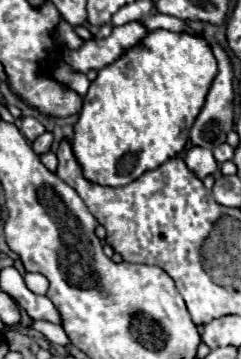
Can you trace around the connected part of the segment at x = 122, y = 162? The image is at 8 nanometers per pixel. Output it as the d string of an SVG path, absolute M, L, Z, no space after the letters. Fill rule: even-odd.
M168 30L150 32L142 40L142 46L134 46L120 60L102 68L90 84L78 122L74 124L72 152L84 170L84 178L102 186L126 186L140 174L178 156L188 142L188 132L204 106L204 98L216 72L216 58L206 40L186 32L176 34Z

